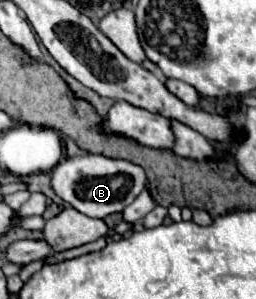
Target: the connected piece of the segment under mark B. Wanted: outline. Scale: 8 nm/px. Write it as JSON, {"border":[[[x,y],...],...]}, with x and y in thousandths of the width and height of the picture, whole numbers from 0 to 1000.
{"border":[[[340,515],[246,528],[199,569],[199,615],[223,656],[238,656],[238,669],[277,682],[293,702],[355,729],[410,729],[441,709],[480,709],[480,696],[543,656],[543,642],[566,629],[566,575],[543,548],[504,535],[441,535],[418,522]]]}

